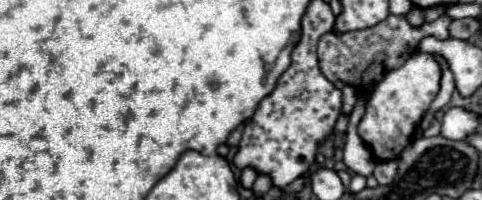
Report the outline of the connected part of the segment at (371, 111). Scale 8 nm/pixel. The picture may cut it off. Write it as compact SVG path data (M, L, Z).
M415 52L401 68L391 70L367 100L365 114L359 122L359 136L371 146L377 160L393 160L411 142L417 124L439 92L441 66L433 54Z

